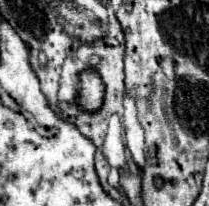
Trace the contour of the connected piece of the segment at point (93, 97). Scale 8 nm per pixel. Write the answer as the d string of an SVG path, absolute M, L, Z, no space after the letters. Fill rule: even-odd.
M84 71L80 75L80 95L78 95L78 103L80 107L88 107L88 111L94 111L96 107L100 107L104 99L104 83L98 77L96 71Z

